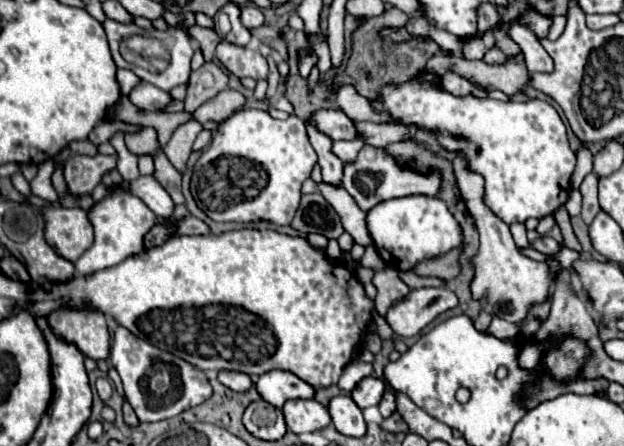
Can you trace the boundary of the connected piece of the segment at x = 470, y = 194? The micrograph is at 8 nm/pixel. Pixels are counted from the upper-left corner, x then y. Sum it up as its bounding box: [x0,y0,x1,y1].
[452,156,552,322]

